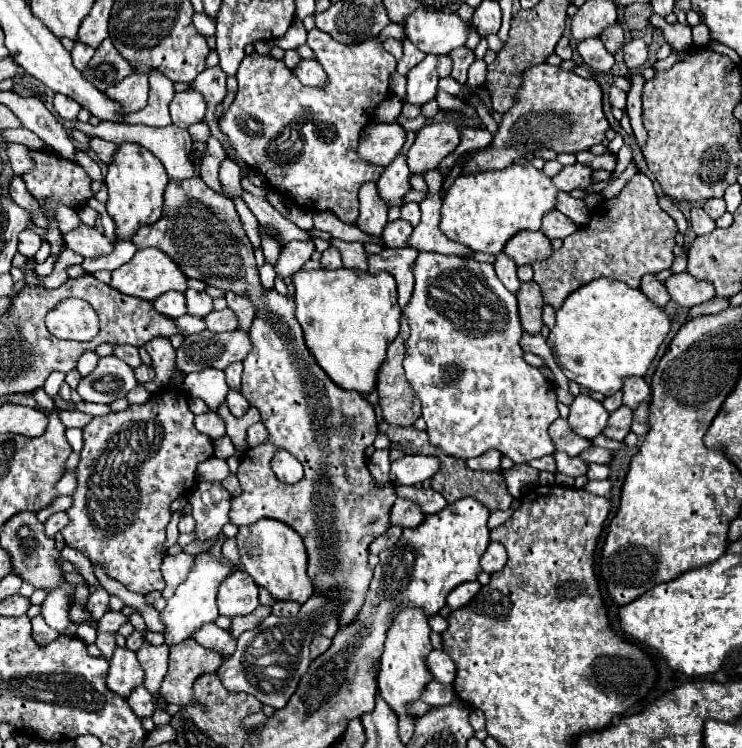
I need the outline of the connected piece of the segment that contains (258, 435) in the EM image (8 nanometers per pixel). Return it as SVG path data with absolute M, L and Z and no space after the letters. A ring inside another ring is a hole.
M254 423L247 429L248 446L262 445L262 441L266 441L266 427L262 423Z

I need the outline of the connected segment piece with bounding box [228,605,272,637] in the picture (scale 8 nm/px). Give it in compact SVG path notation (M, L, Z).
M260 605L254 613L250 613L250 617L234 617L232 619L232 625L230 625L230 635L232 637L240 637L244 631L250 631L250 629L256 629L268 615L270 615L270 607L266 605Z

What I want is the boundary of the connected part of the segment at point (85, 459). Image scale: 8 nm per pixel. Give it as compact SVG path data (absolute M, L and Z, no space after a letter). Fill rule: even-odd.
M170 387L170 389L160 391L156 397L152 397L144 405L132 405L130 409L120 411L120 413L110 413L110 415L104 415L104 417L94 417L84 427L84 447L82 447L80 463L78 463L78 469L76 469L76 473L78 473L78 487L74 491L74 505L68 509L70 523L62 529L62 537L64 537L66 545L82 551L92 563L102 565L110 577L114 577L116 581L120 581L124 587L128 587L134 593L146 595L150 591L162 591L164 589L164 579L162 579L162 573L160 573L160 565L162 565L162 557L164 557L162 547L164 547L164 539L166 539L166 525L168 525L170 515L172 515L170 513L170 503L194 489L196 467L202 461L210 459L212 455L214 455L214 443L212 443L210 437L206 437L204 433L200 433L194 427L194 415L188 409L188 395L186 395L184 389L178 389L178 387Z

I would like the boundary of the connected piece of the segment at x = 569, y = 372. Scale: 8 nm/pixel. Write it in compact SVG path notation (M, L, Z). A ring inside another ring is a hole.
M598 277L564 301L556 311L556 325L546 341L570 381L608 397L622 389L626 377L646 375L668 333L668 313L654 305L640 289L632 289L614 277Z

